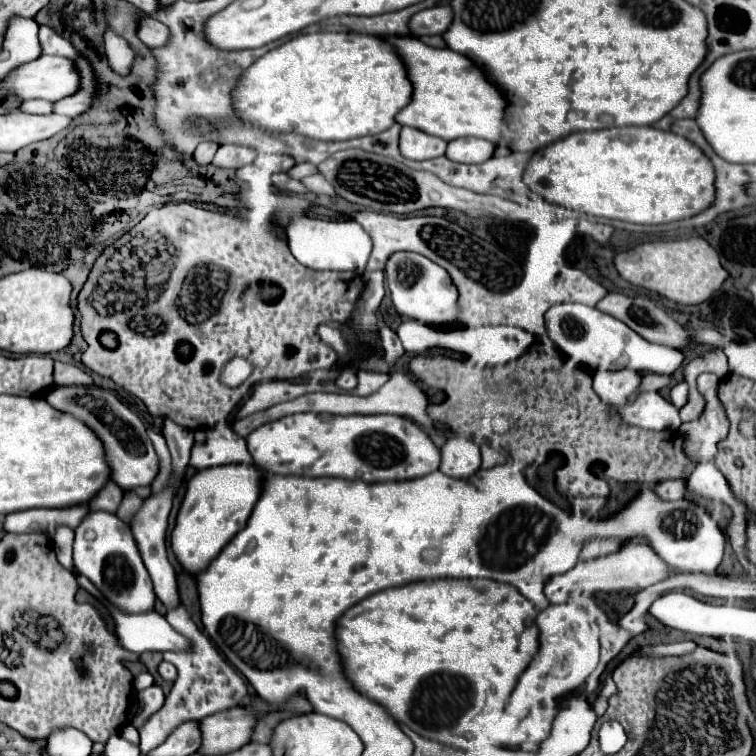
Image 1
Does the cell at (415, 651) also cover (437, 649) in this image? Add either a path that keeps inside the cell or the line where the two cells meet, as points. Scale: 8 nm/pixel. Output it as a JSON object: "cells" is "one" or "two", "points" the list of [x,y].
{"cells":"one","points":[[430,650]]}

